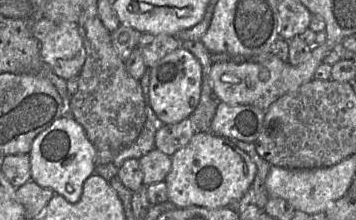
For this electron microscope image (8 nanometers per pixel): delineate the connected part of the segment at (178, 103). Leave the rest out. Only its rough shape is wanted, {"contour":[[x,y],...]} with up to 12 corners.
{"contour":[[180,46],[150,70],[150,104],[166,125],[189,118],[202,66]]}

